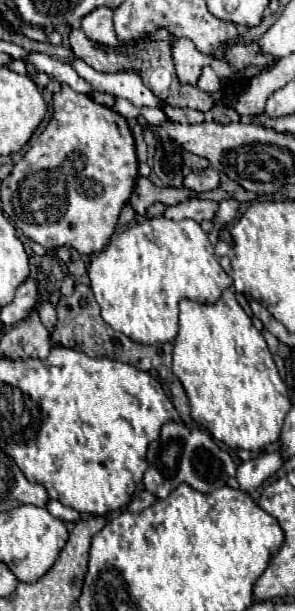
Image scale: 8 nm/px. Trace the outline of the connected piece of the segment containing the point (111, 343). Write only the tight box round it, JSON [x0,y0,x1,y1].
[51,282,191,424]

